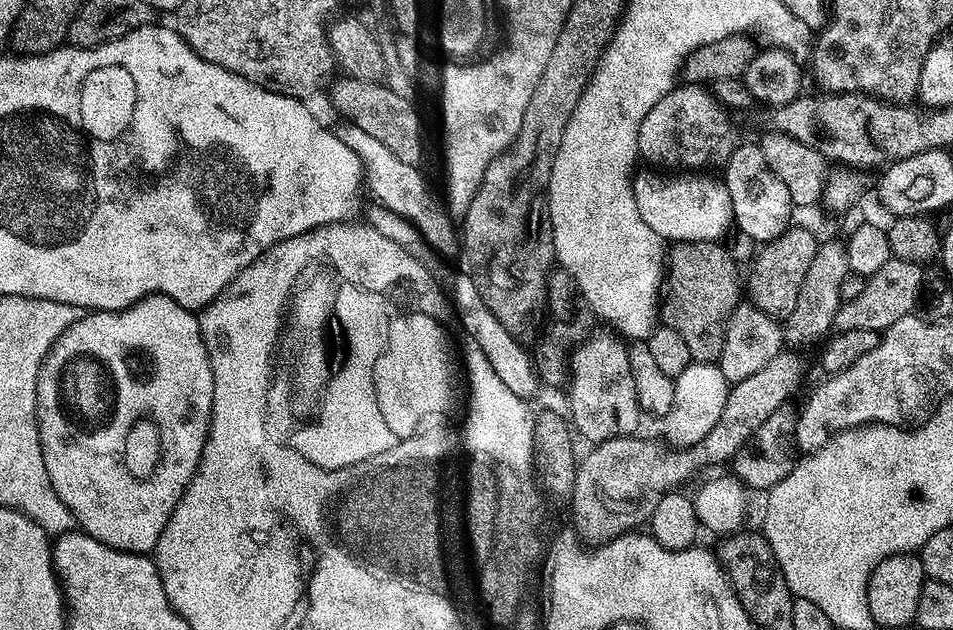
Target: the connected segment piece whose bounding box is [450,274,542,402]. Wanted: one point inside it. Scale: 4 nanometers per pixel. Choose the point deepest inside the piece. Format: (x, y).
(514, 364)

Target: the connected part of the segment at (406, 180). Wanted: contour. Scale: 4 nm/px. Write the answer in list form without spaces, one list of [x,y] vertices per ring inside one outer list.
[[[349,124],[346,128],[337,127],[335,134],[338,138],[342,138],[342,142],[346,142],[346,146],[350,146],[350,150],[354,150],[354,154],[358,154],[364,167],[364,183],[367,191],[369,193],[372,191],[372,196],[376,199],[373,201],[379,207],[408,221],[418,233],[419,239],[421,241],[424,239],[434,251],[441,252],[444,256],[454,255],[456,248],[458,252],[457,225],[452,225],[454,220],[447,207],[444,207],[441,201],[440,204],[436,201],[436,196],[432,193],[431,186],[424,181],[423,171],[420,168],[409,166],[407,162],[394,158],[394,154],[390,154],[390,150],[386,150],[386,146],[378,142],[378,138],[370,138],[366,130],[355,125]]]

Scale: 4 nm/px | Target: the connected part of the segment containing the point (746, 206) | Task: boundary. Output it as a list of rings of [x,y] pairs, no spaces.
[[[737,143],[734,154],[730,154],[727,164],[722,168],[722,179],[726,190],[730,190],[732,218],[735,227],[741,228],[752,240],[767,242],[781,236],[793,223],[794,205],[786,182],[770,170],[766,154],[762,154],[759,143]]]

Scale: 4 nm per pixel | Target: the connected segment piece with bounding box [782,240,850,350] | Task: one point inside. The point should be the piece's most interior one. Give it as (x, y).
(813, 318)

